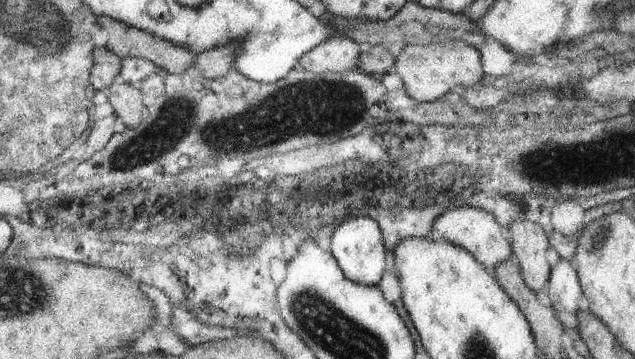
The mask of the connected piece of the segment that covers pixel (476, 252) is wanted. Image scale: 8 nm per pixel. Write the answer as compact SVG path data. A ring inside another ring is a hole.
M456 208L452 212L444 212L438 218L434 218L432 228L436 237L446 242L456 244L458 248L466 250L472 258L475 258L484 268L492 271L498 262L512 257L509 241L506 240L505 232L494 220L492 214L480 210L480 208Z

